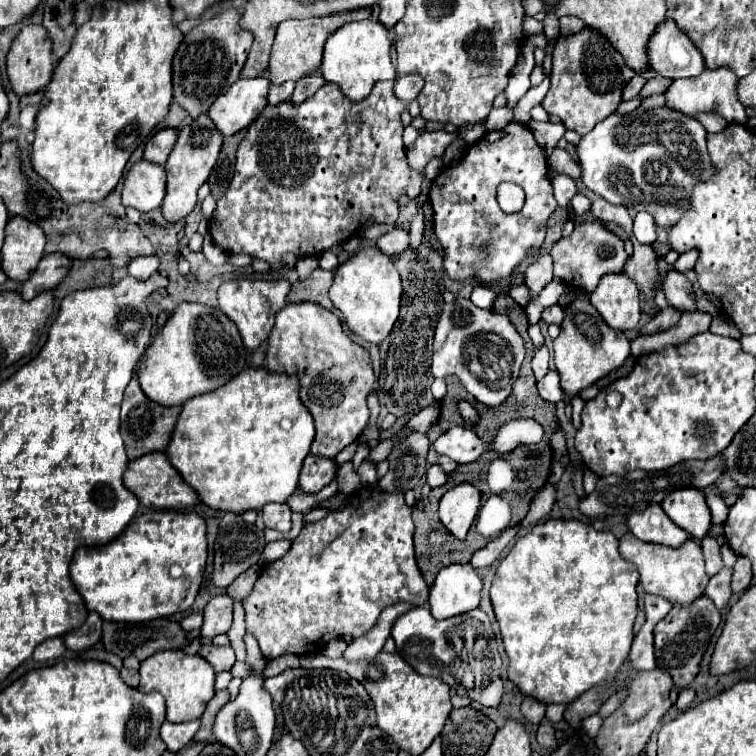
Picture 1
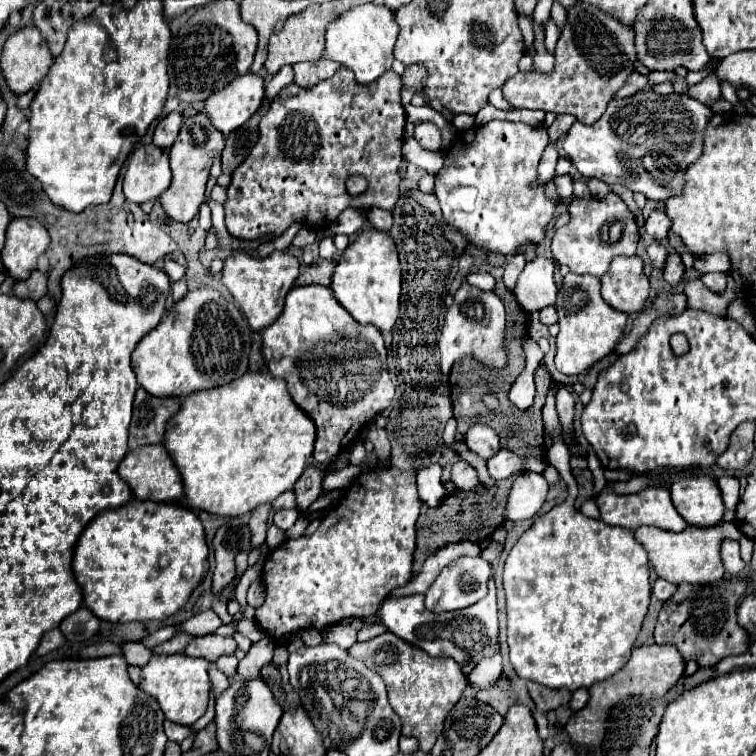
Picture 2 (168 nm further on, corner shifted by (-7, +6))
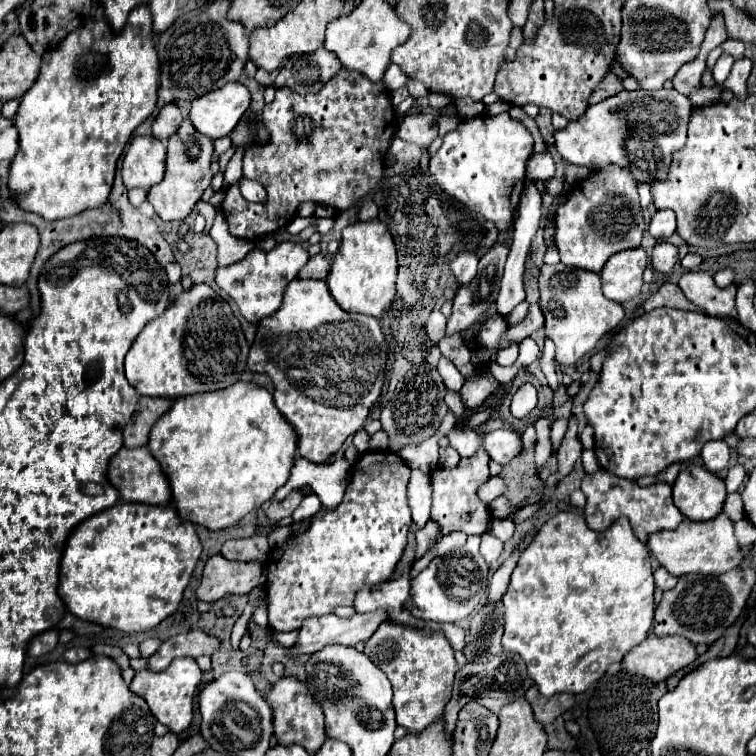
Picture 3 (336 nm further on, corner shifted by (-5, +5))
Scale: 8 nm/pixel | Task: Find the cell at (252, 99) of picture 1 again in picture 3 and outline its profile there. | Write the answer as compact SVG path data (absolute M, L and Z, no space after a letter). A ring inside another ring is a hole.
M227 82L223 88L195 98L189 118L193 126L211 140L229 136L245 110L249 108L251 94L241 82Z

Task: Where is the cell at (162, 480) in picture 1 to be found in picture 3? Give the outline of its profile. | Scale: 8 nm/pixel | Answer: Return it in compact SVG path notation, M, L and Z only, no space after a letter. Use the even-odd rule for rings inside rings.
M147 446L141 448L121 448L109 462L107 468L109 482L119 490L123 502L143 502L143 504L167 504L171 502L171 486L161 468Z

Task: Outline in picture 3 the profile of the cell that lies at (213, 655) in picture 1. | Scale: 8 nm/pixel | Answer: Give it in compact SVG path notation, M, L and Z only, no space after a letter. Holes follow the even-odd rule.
M191 630L191 632L183 632L177 634L169 640L165 640L159 650L149 658L149 668L151 670L163 670L167 668L175 658L183 658L183 656L213 656L221 646L221 640L205 634L203 630Z

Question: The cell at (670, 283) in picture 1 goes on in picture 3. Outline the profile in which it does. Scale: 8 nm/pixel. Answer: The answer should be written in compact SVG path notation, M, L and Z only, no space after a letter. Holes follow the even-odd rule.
M659 242L651 254L653 268L659 272L671 272L679 260L679 250L669 242Z

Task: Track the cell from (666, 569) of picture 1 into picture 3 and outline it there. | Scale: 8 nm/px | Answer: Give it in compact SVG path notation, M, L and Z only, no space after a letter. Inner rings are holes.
M719 514L713 520L707 522L693 522L683 520L679 528L675 530L661 530L653 532L647 538L647 548L655 556L655 560L673 576L681 574L723 574L731 568L739 566L741 562L741 550L733 536L733 522Z

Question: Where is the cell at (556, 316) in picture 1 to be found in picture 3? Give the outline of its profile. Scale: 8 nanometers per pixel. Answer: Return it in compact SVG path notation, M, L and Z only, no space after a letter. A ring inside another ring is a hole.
M533 304L529 308L527 318L521 324L517 324L513 328L507 328L505 338L501 338L501 346L507 346L509 344L509 338L511 340L523 340L523 338L531 336L535 330L543 330L543 326L545 326L545 316L543 316L539 304Z

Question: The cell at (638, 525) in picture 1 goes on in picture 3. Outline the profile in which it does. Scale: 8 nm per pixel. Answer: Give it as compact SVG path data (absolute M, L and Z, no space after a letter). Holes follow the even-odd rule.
M597 470L593 474L585 474L581 490L587 496L585 520L597 532L607 530L617 518L627 516L637 538L641 542L645 542L645 538L651 532L673 530L683 520L683 514L675 508L675 504L671 500L671 486L665 482L655 482L651 486L639 486L633 480L625 480L625 478L619 478L615 474L609 474L607 470Z

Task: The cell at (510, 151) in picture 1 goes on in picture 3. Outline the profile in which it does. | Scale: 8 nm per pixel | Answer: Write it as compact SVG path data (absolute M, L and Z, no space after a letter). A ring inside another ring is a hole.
M501 112L497 116L481 114L463 120L457 130L443 138L443 146L431 158L429 172L447 194L491 220L499 232L505 232L515 222L531 154L533 136L523 122L513 120L509 112Z

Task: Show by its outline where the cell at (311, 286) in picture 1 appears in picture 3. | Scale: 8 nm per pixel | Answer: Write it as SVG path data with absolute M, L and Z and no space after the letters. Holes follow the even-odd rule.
M317 254L317 256L311 256L309 258L309 262L301 268L301 272L297 276L299 278L325 280L327 274L329 274L329 268L331 268L331 258L329 256L323 256L323 254Z

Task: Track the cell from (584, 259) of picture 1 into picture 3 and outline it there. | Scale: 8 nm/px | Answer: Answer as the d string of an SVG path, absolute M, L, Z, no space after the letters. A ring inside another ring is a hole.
M609 166L599 170L595 178L575 184L567 202L559 206L555 216L555 246L563 264L599 272L609 256L621 250L637 248L643 228L643 214L633 176L619 166Z

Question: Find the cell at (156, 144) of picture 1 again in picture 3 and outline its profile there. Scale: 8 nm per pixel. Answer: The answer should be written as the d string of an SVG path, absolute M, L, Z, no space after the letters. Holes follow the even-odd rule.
M167 104L159 110L155 122L153 122L153 138L165 142L171 134L177 132L179 124L183 122L181 110L175 104Z

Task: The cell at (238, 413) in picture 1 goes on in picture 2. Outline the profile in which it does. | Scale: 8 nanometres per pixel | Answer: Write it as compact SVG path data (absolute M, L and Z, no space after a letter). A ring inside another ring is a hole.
M245 373L243 377L231 381L231 385L223 385L223 387L215 387L215 389L207 389L207 391L197 391L197 393L191 393L183 399L181 403L181 409L175 413L175 417L171 417L171 421L167 421L167 429L165 429L165 435L163 435L163 445L169 453L169 457L173 459L175 467L179 469L181 473L181 479L183 479L183 495L185 495L185 501L191 509L201 509L201 511L207 511L211 515L217 515L217 517L239 517L239 515L245 515L245 513L251 513L257 505L263 505L263 503L273 503L281 493L285 491L291 491L295 481L299 479L299 475L303 473L303 469L307 467L311 455L313 455L313 443L315 443L315 425L313 421L307 417L307 413L303 413L291 399L289 391L287 391L287 383L283 379L277 379L273 377L271 373Z

